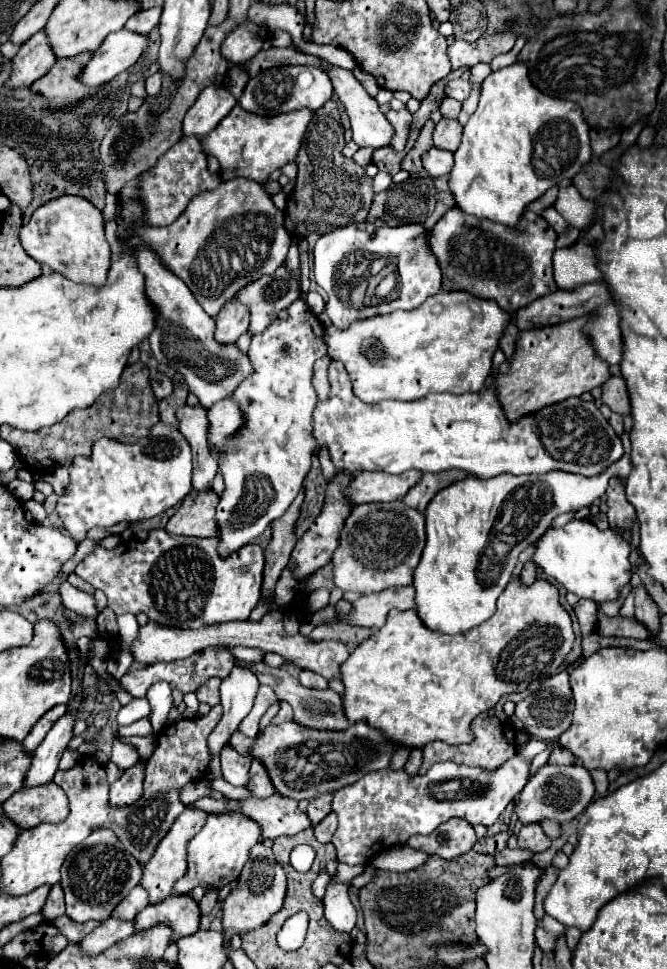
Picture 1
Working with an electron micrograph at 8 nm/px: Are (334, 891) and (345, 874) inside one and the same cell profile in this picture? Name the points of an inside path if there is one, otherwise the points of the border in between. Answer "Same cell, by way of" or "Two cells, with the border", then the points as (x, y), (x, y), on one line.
Two cells, with the border (338, 863), (337, 873), (336, 875), (334, 875), (334, 879), (336, 879), (336, 881), (345, 883), (348, 886)

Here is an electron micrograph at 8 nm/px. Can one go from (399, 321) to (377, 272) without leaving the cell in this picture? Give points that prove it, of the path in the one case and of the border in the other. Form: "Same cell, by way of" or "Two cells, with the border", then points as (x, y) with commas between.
Two cells, with the border (344, 330), (357, 320), (366, 320), (373, 316), (392, 314), (399, 310), (416, 310), (423, 302), (438, 294), (442, 289)

